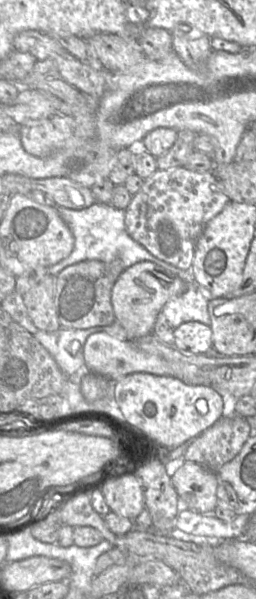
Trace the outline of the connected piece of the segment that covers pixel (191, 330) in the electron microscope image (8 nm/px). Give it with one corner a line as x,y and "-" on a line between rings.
189,321
174,329
174,347
183,354
213,352
212,330
201,322

